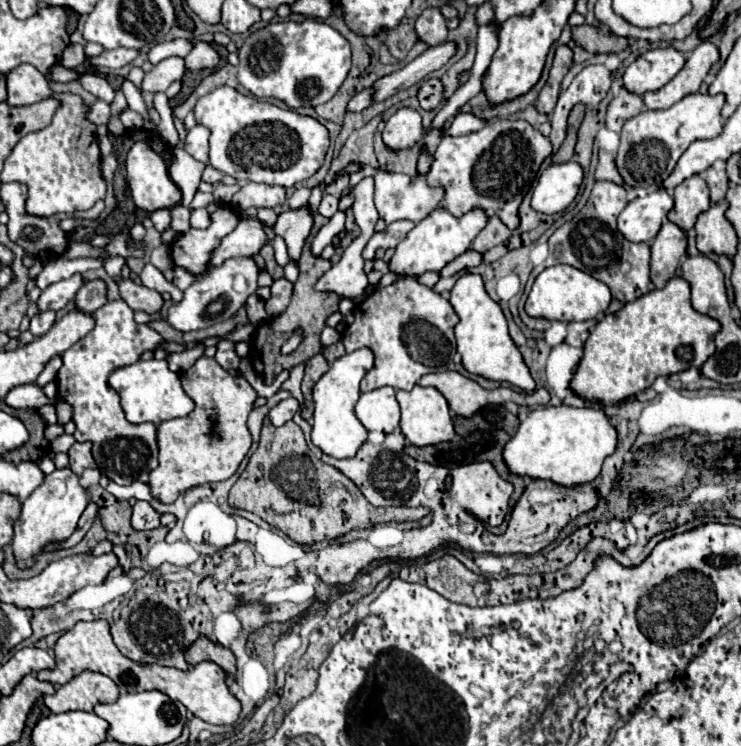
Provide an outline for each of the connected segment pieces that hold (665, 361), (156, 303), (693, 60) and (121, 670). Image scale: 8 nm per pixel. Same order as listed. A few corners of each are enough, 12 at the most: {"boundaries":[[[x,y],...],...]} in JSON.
{"boundaries":[[[674,276],[590,332],[570,388],[620,404],[700,368],[720,322]],[[116,278],[132,310],[158,312],[162,295],[126,278]],[[704,40],[666,86],[642,96],[652,110],[670,108],[696,94],[708,70],[720,60]],[[106,620],[78,622],[38,680],[62,686],[84,670],[120,692],[160,690],[210,724],[234,724],[224,670],[128,660]]]}

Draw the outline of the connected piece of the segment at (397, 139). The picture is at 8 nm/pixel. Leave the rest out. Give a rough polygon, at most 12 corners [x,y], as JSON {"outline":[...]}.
{"outline":[[400,108],[384,126],[388,150],[408,150],[424,134],[422,118]]}

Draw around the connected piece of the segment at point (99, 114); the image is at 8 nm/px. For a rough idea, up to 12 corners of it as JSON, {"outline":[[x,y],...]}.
{"outline":[[104,100],[90,106],[86,118],[92,124],[106,124],[110,106]]}

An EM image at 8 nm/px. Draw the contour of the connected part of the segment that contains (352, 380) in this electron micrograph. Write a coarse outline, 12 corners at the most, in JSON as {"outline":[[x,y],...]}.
{"outline":[[368,348],[340,356],[314,384],[312,444],[352,458],[368,430],[354,414]]}

